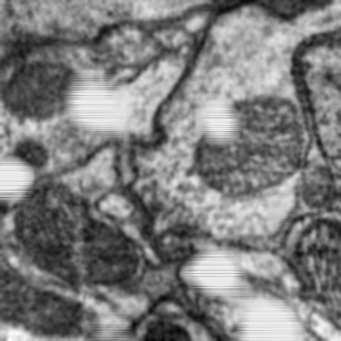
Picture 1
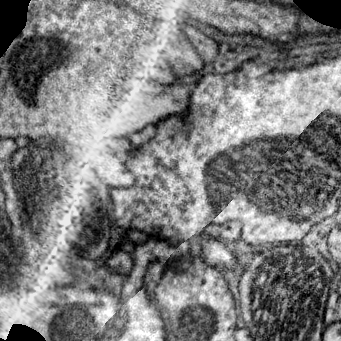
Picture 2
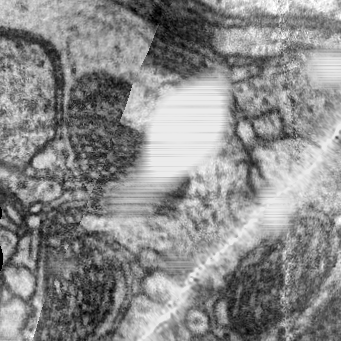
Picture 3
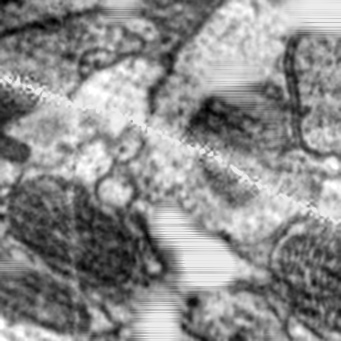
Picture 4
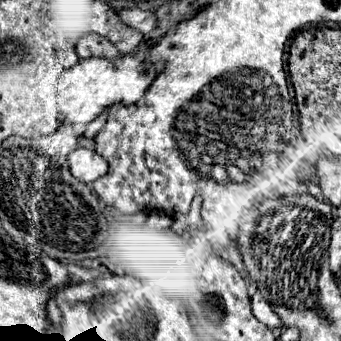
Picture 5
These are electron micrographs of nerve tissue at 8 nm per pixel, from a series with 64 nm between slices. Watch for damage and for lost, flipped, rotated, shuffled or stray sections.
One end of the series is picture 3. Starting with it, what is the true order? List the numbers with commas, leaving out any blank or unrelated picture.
3, 2, 5, 4, 1

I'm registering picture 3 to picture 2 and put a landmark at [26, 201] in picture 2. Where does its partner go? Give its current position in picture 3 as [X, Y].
[314, 282]

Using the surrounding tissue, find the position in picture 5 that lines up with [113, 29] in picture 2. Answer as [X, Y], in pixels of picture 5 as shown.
[38, 14]

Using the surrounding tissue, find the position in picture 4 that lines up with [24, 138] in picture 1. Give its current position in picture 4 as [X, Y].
[8, 134]

